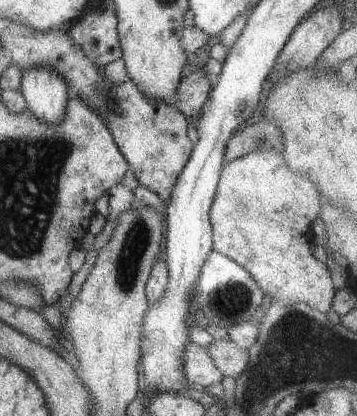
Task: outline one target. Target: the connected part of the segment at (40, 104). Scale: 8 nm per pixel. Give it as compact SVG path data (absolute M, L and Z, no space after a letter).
M39 65L20 74L20 90L26 108L46 123L56 123L66 105L67 83L59 73Z

